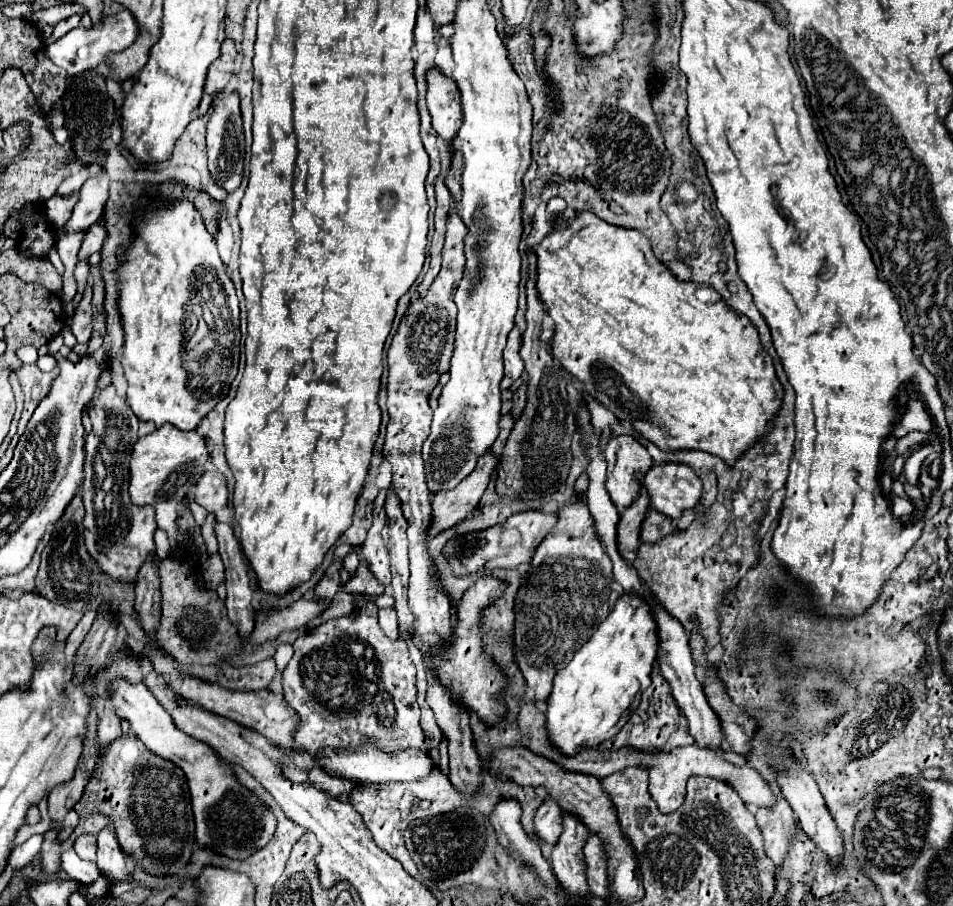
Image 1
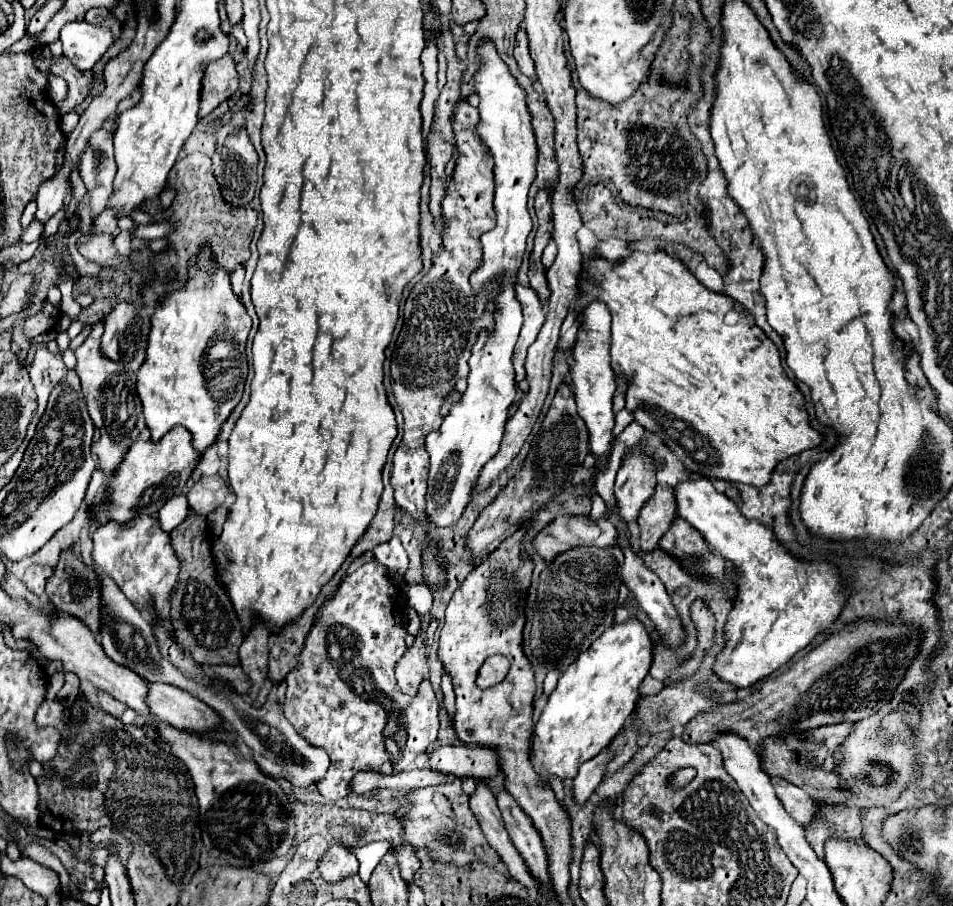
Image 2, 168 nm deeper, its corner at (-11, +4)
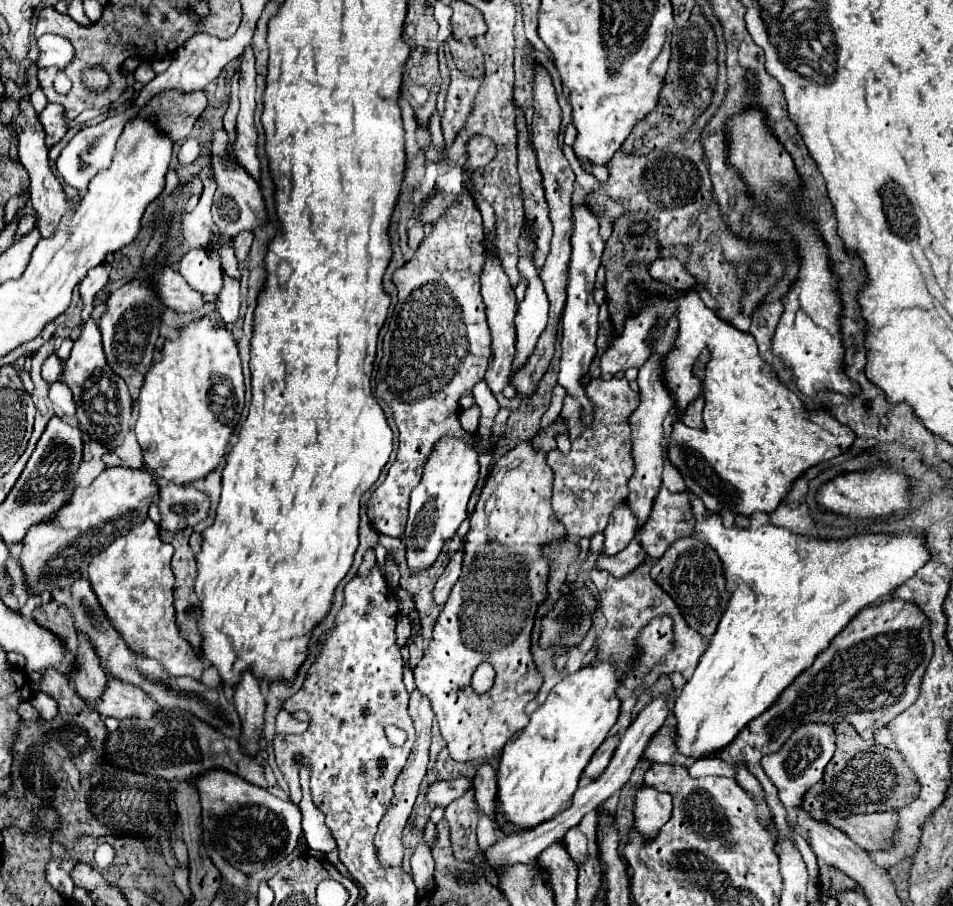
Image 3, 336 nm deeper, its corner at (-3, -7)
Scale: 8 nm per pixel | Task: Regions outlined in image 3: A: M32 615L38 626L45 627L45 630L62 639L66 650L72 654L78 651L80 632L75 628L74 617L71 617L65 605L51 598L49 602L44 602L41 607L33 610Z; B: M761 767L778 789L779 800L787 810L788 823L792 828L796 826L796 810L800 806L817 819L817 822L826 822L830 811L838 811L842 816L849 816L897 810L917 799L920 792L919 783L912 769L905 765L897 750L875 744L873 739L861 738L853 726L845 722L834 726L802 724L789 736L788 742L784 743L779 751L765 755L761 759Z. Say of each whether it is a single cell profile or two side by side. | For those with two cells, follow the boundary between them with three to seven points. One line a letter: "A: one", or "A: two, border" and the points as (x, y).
A: one
B: two, border (834, 726), (834, 752), (824, 766), (820, 779), (804, 793), (801, 800), (802, 805)

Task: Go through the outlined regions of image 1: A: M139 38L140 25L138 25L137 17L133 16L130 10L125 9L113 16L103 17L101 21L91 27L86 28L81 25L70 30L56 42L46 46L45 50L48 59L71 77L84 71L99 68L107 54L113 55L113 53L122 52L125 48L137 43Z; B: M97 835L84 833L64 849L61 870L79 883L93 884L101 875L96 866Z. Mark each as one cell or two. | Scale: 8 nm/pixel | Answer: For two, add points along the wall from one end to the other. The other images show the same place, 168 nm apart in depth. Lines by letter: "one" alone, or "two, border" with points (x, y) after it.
A: one
B: two, border (73, 844), (73, 848), (81, 857), (95, 863)

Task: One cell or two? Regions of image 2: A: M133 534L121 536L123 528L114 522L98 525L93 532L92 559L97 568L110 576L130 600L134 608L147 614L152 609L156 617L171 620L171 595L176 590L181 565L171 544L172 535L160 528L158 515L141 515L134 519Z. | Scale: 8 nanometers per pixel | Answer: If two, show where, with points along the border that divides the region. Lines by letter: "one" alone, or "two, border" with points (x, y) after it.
A: one

